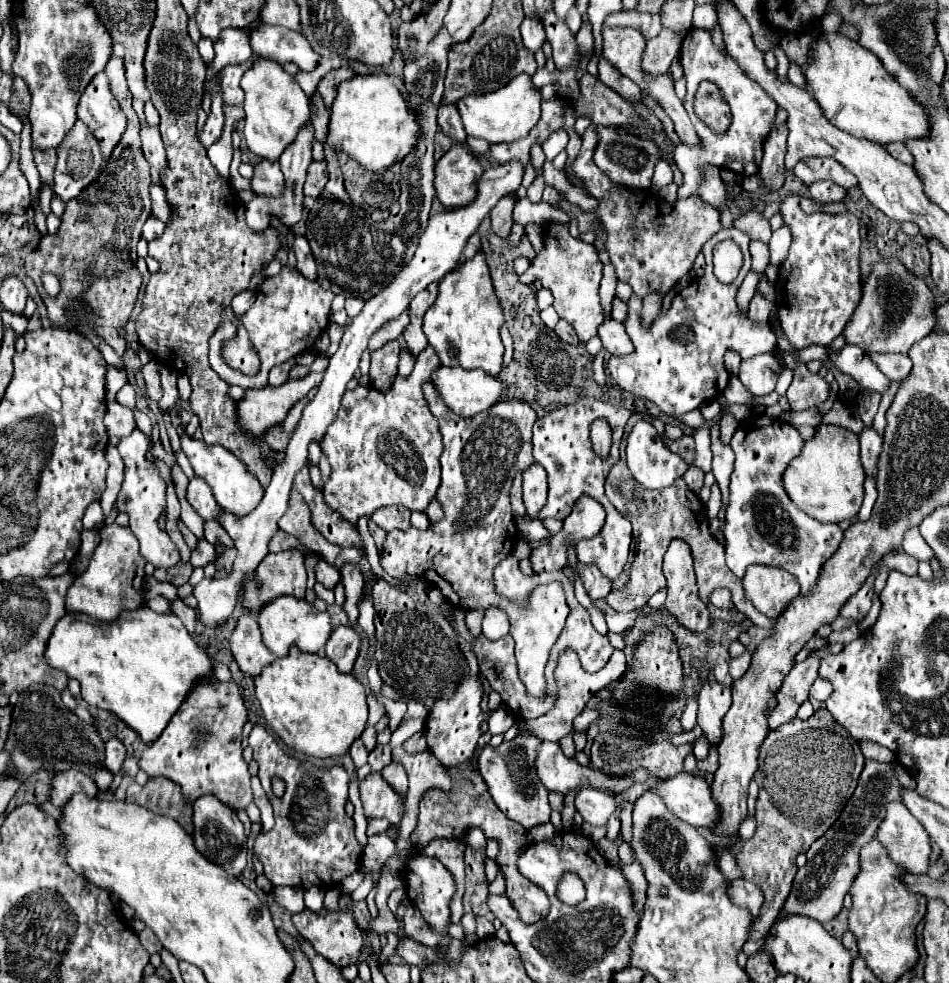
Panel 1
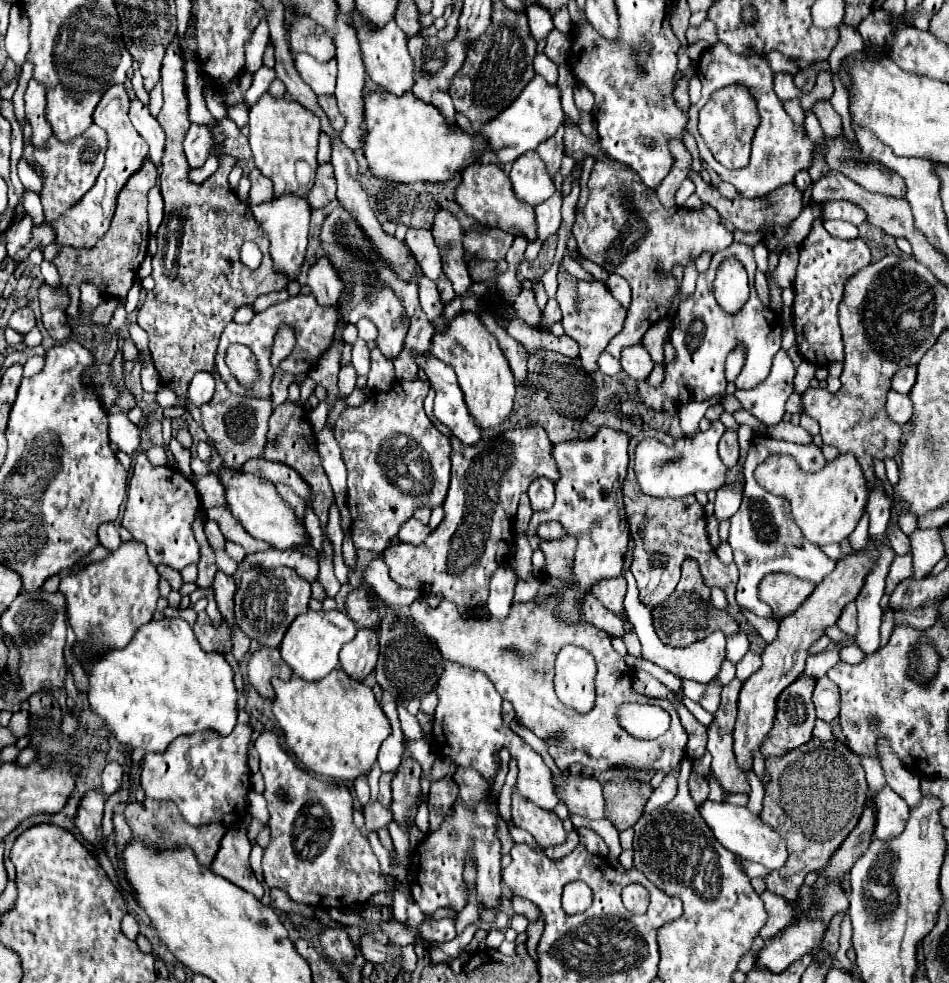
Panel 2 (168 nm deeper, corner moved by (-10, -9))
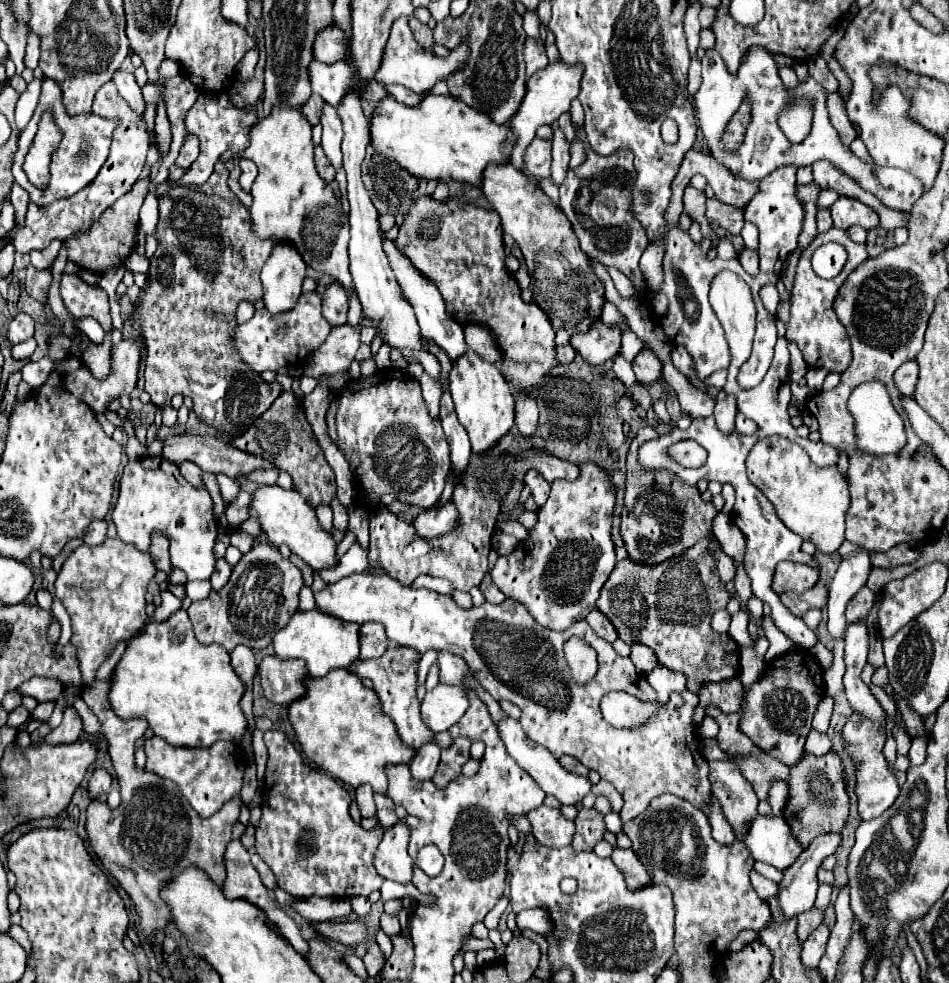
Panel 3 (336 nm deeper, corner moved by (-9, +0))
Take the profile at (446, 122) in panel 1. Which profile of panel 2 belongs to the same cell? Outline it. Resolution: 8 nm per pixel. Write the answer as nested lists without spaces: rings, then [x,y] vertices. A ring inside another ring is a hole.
[[[440,91],[440,93],[434,93],[432,99],[434,99],[434,105],[440,109],[440,113],[444,115],[444,119],[448,121],[448,125],[450,127],[458,127],[456,125],[456,109],[452,105],[452,97],[448,93]]]

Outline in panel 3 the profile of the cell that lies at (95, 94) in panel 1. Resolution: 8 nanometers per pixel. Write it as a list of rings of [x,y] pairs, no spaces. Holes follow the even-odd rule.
[[[113,82],[103,84],[103,88],[99,90],[99,94],[95,94],[95,102],[91,106],[93,114],[99,114],[103,118],[117,118],[119,126],[113,132],[113,142],[111,142],[111,154],[103,166],[103,170],[99,172],[99,176],[95,178],[95,182],[91,182],[91,186],[85,186],[79,194],[71,196],[71,198],[63,198],[59,202],[53,202],[51,206],[35,206],[33,202],[27,204],[27,214],[25,214],[25,222],[23,226],[15,232],[11,244],[15,246],[15,252],[21,254],[29,254],[33,250],[43,250],[51,244],[51,240],[69,240],[73,238],[77,232],[89,230],[89,224],[97,222],[97,218],[123,194],[127,194],[131,190],[131,186],[139,180],[145,158],[147,158],[147,150],[151,146],[151,134],[145,122],[141,122],[141,116],[137,116],[127,102],[123,102],[123,98],[119,98],[119,92],[115,88]]]

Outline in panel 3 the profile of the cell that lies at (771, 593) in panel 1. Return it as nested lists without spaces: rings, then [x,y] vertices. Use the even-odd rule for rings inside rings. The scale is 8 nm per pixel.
[[[779,562],[773,578],[773,590],[777,594],[785,590],[805,592],[819,582],[819,570],[807,564],[793,564],[793,562]]]

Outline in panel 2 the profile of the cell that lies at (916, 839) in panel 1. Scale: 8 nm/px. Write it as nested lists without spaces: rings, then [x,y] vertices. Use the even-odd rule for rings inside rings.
[[[884,787],[874,795],[876,801],[876,839],[888,841],[904,831],[904,823],[908,823],[910,807],[896,795],[890,787]]]

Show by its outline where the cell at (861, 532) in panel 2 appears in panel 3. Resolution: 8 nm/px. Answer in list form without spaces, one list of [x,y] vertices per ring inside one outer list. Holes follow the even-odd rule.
[[[859,550],[853,558],[847,558],[839,564],[835,578],[829,586],[829,632],[833,638],[841,638],[847,622],[845,622],[845,608],[849,600],[865,586],[871,572],[871,562],[867,550]]]

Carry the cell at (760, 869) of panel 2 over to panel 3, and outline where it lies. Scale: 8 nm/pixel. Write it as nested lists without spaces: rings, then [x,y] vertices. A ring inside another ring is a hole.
[[[755,862],[755,870],[757,870],[761,876],[765,876],[765,878],[769,878],[769,880],[773,880],[773,882],[779,882],[779,880],[783,878],[783,872],[777,872],[773,866],[767,866],[767,864],[763,864],[763,862]]]

